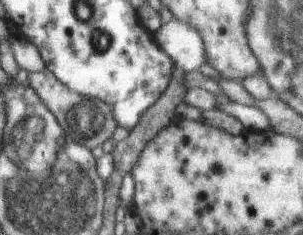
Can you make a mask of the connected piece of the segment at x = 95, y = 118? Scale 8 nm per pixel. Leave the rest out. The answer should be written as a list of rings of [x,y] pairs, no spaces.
[[[47,68],[43,73],[27,73],[27,78],[28,85],[36,92],[44,107],[56,117],[64,134],[71,136],[77,144],[95,148],[101,146],[105,140],[111,140],[111,134],[117,126],[109,103],[74,93],[66,85],[61,84]]]

